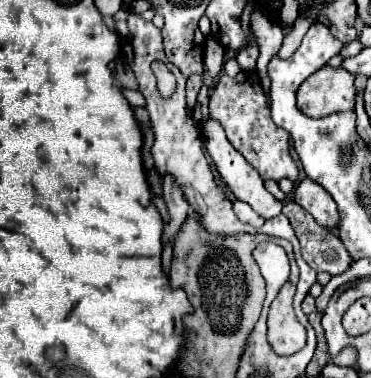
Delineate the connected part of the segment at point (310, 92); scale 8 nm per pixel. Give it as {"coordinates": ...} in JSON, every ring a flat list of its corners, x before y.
{"coordinates":[[323,66,297,90,297,106,311,118,355,108,355,76,343,68]]}

